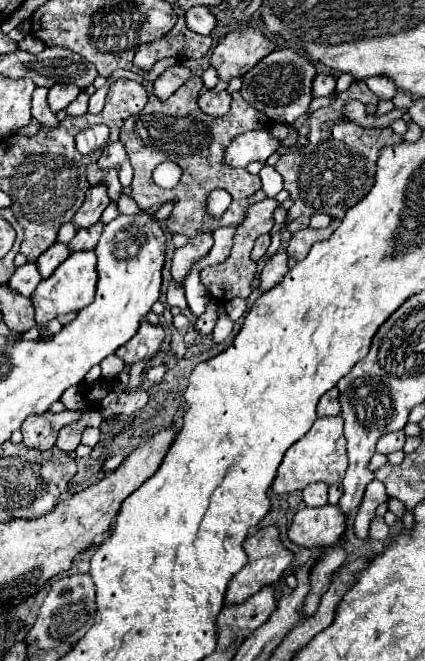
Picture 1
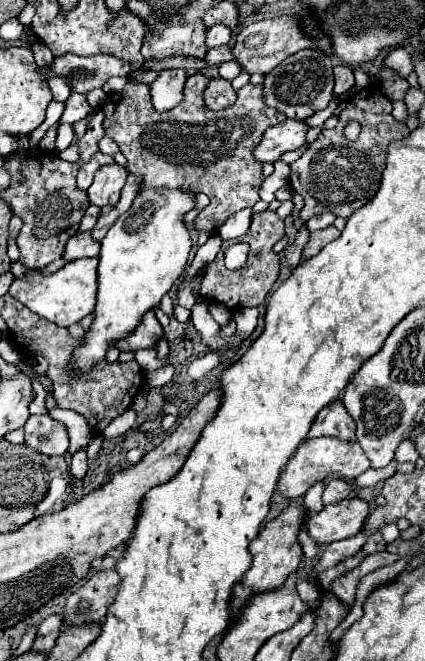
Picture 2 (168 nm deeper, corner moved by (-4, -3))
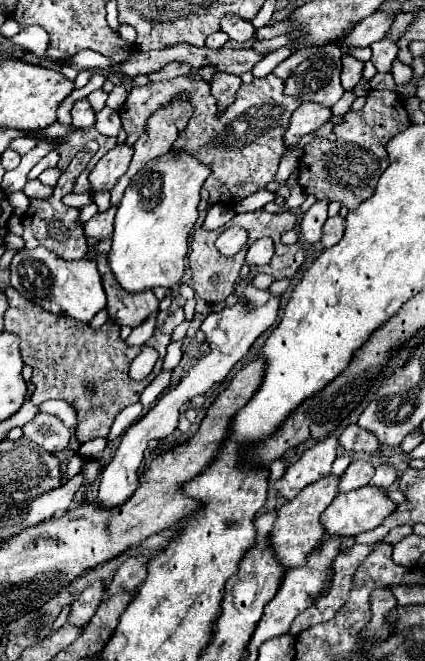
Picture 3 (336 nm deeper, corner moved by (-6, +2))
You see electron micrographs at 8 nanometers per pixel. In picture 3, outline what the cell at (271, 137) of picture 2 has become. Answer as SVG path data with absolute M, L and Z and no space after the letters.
M301 104L293 116L291 122L283 134L283 142L285 146L293 146L299 142L301 136L313 132L315 128L319 128L323 122L327 122L331 118L331 110L323 108L321 104Z

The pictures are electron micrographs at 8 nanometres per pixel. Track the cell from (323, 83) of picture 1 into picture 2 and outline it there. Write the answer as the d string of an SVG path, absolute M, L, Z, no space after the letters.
M337 65L335 67L335 95L347 93L355 85L353 69L349 65Z

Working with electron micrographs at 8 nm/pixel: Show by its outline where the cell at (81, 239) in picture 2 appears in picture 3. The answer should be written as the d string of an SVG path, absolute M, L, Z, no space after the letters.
M109 208L107 212L103 214L95 214L91 220L87 220L83 224L83 232L85 232L85 238L91 240L107 240L113 232L113 218L115 218L115 208Z

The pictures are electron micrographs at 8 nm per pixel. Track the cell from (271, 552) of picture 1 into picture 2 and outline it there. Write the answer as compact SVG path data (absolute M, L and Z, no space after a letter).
M291 503L277 519L269 521L263 527L263 531L249 545L249 551L253 555L253 563L251 563L251 569L241 579L243 585L251 587L255 593L265 593L265 591L277 589L291 573L297 571L297 567L301 563L301 557L303 557L303 549L301 549L301 543L299 543L299 533L301 533L305 517L307 517L307 507Z

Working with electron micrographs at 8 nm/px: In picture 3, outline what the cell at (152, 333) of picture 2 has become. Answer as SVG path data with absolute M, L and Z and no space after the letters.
M105 254L97 256L97 266L103 276L103 288L107 294L107 314L109 320L115 322L117 326L129 326L137 328L143 324L149 316L159 312L159 300L151 290L141 292L141 294L127 294L119 284L115 284L115 278L111 276L111 268L107 268L107 258Z

